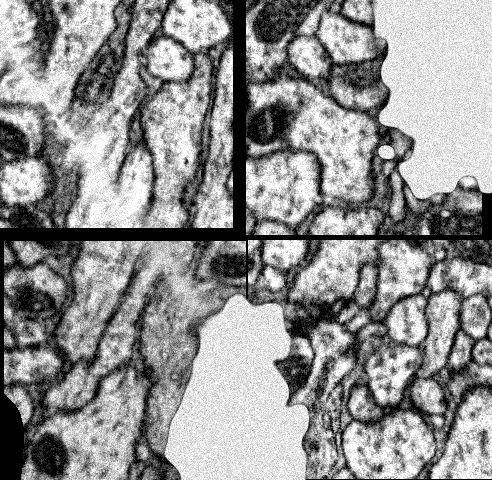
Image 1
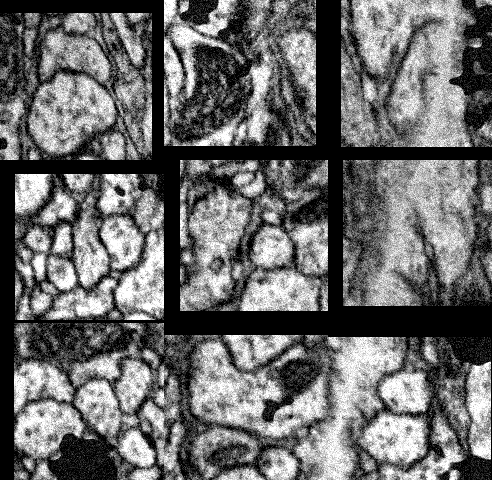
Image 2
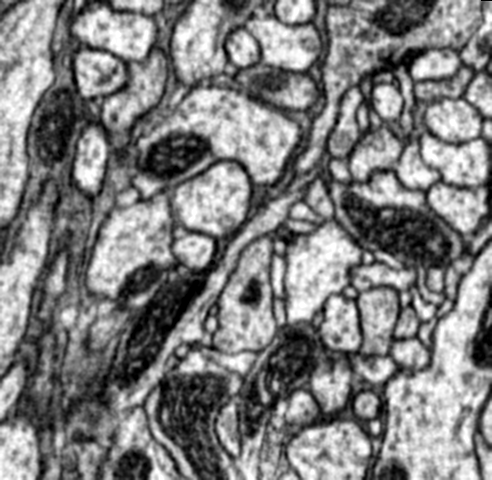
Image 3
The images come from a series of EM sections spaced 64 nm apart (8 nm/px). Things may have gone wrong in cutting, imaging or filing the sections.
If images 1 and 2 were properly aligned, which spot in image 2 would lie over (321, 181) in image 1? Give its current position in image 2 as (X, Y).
(219, 347)

